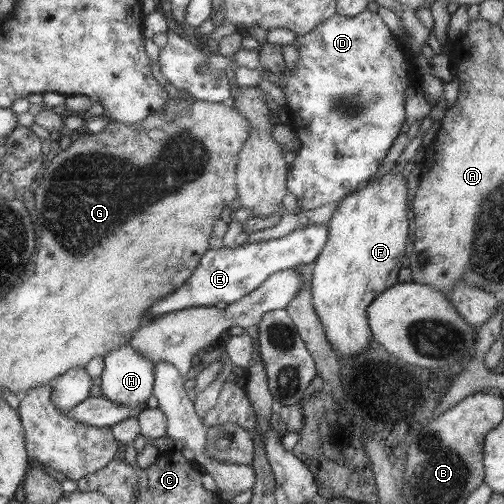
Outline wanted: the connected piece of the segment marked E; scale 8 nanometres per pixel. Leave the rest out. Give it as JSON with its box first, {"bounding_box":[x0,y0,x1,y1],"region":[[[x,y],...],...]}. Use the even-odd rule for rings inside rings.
{"bounding_box":[147,224,328,320],"region":[[[312,224],[306,225],[305,227],[302,226],[302,228],[296,227],[296,229],[290,231],[284,238],[254,242],[254,244],[244,242],[243,245],[236,246],[235,248],[223,247],[220,249],[209,249],[204,254],[204,257],[201,258],[199,266],[194,270],[192,277],[188,278],[184,285],[176,288],[167,298],[164,298],[162,301],[157,301],[157,304],[149,309],[147,318],[149,318],[148,320],[153,320],[161,315],[190,308],[216,307],[220,302],[225,302],[227,305],[238,303],[242,298],[245,298],[247,294],[250,294],[250,292],[260,287],[270,275],[281,271],[296,269],[301,265],[312,265],[315,262],[315,258],[318,258],[320,252],[322,252],[328,234],[326,224]]]}

